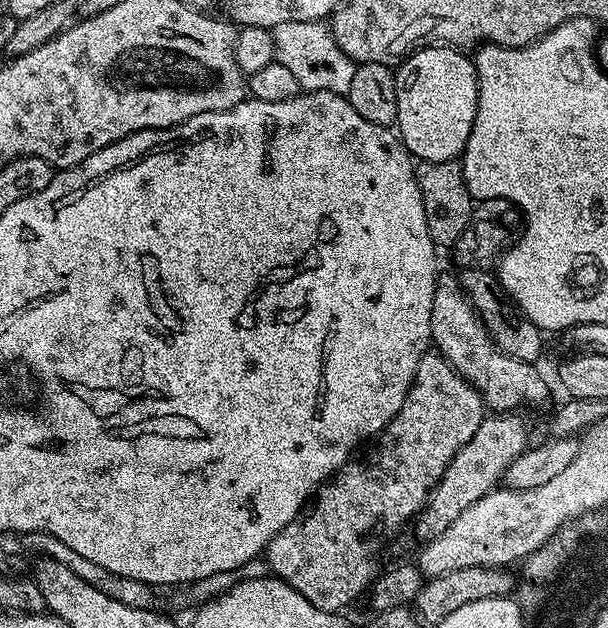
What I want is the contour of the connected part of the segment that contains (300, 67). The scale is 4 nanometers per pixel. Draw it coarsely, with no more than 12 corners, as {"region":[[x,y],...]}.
{"region":[[320,20],[279,22],[276,63],[306,92],[351,90],[357,65]]}

